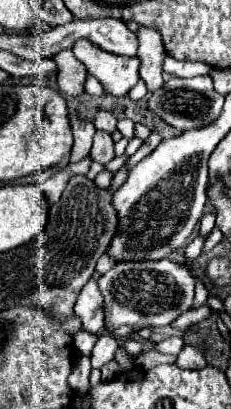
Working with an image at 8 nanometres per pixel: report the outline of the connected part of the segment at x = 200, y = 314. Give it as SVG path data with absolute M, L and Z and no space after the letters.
M207 304L201 306L201 308L197 308L197 310L187 310L187 312L183 312L171 326L173 326L175 330L187 330L191 324L205 320L205 318L209 316L209 312L211 312L211 310L209 310Z

